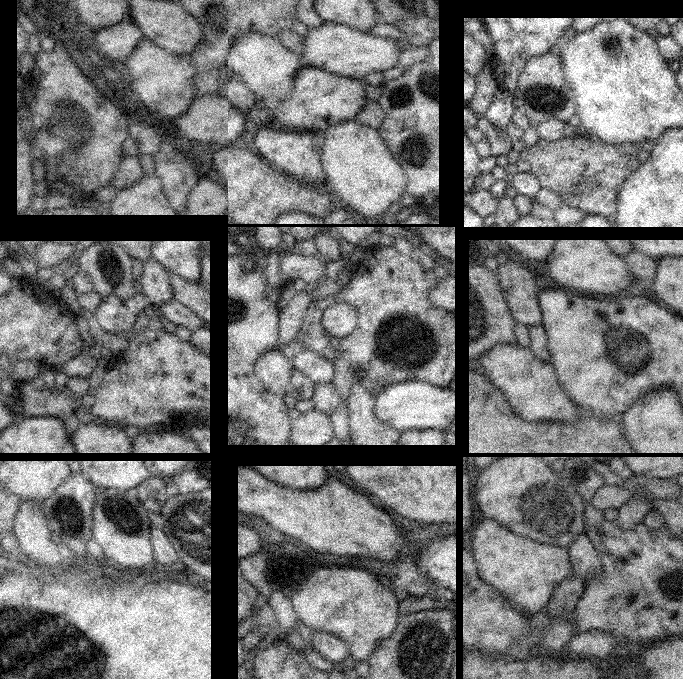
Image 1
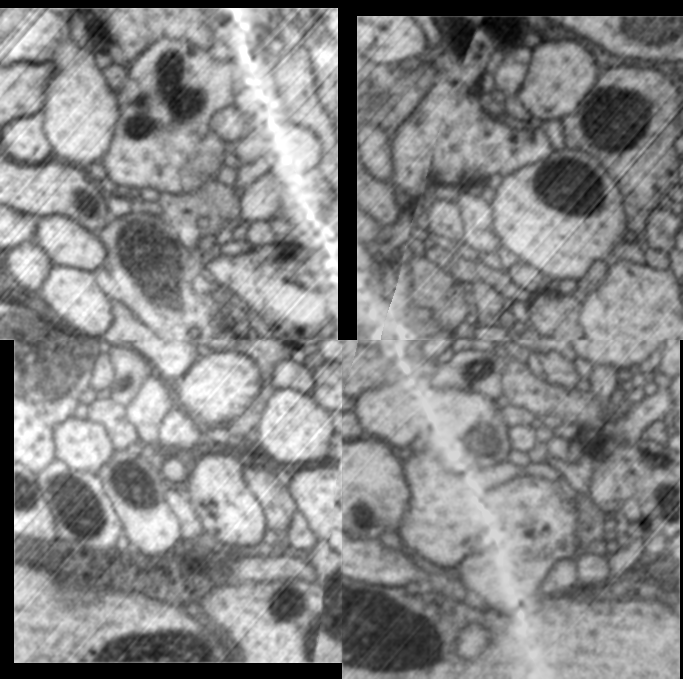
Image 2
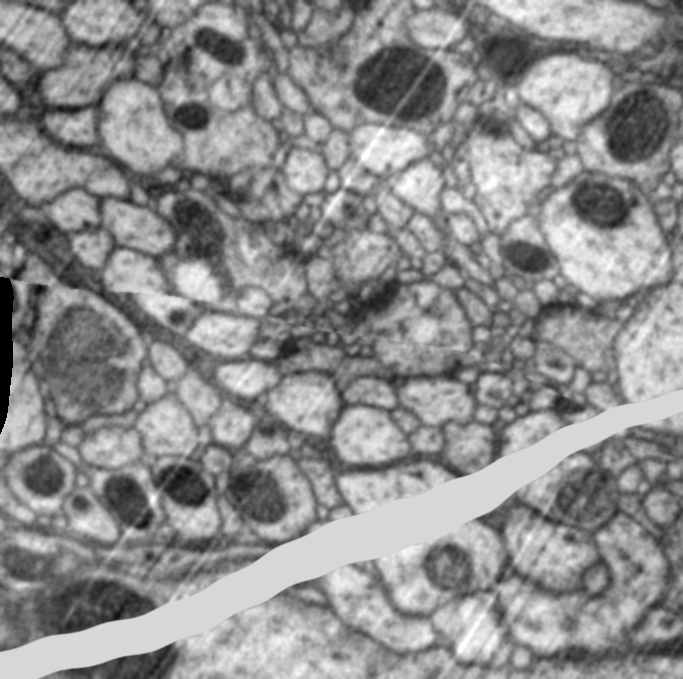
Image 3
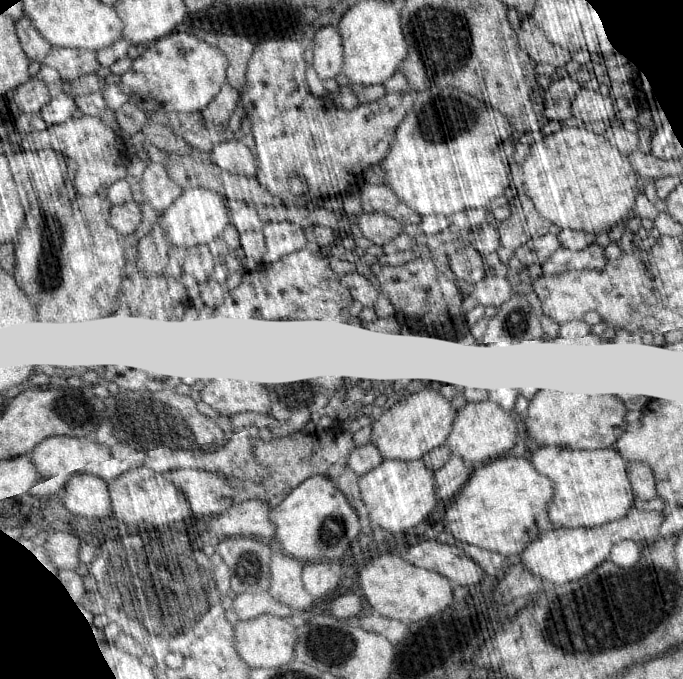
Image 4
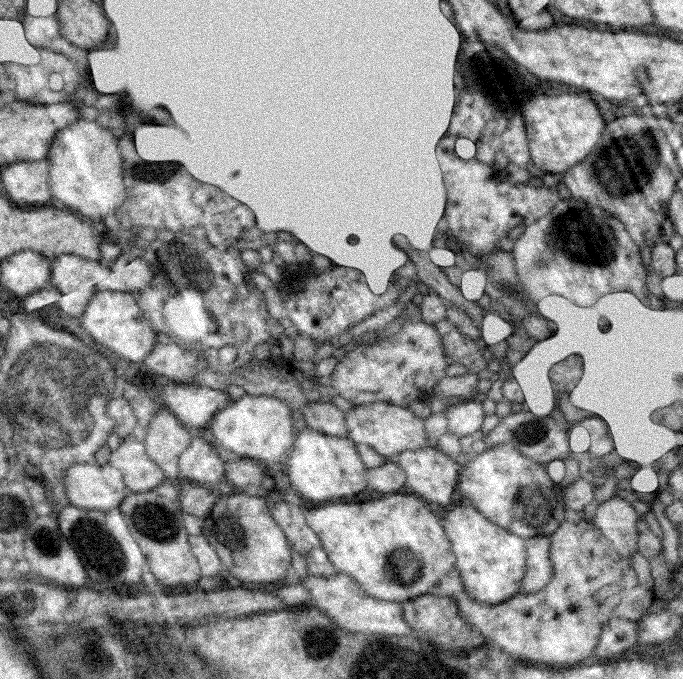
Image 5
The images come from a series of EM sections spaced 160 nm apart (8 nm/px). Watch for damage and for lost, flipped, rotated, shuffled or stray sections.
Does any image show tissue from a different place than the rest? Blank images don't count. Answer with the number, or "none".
none

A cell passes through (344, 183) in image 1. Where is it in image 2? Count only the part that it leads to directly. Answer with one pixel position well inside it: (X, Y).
(81, 114)

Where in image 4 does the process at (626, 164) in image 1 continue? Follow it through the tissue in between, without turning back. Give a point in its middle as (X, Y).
(524, 224)

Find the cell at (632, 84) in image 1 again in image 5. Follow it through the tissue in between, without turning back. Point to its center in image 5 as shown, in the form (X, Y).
(579, 264)

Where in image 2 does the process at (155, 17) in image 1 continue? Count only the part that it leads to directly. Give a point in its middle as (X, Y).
(68, 244)

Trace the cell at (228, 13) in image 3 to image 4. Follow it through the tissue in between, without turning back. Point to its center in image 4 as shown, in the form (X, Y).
(69, 260)

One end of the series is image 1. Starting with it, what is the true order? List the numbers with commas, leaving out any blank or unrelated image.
1, 3, 5, 2, 4

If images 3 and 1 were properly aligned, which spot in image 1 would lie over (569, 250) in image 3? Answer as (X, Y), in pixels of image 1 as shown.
(573, 89)

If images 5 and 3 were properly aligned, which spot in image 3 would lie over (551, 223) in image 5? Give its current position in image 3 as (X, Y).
(560, 187)

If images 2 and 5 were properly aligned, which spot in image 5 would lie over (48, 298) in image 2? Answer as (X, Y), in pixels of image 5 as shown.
(79, 324)

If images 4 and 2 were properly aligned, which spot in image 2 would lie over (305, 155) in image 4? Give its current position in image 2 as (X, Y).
(421, 166)

